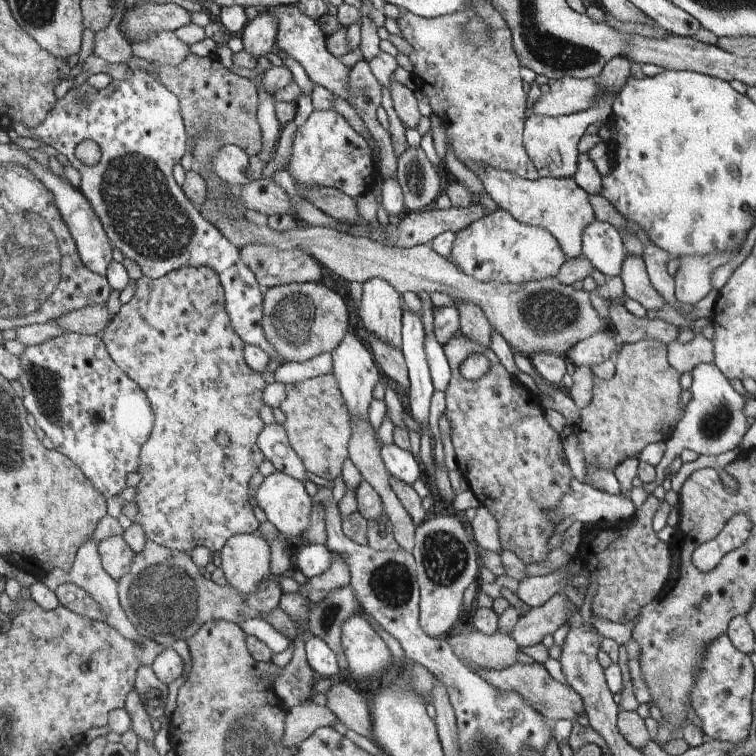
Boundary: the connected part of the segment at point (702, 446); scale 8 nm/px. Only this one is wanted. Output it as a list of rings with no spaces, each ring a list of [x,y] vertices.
[[[715,362],[699,364],[692,370],[692,382],[689,390],[692,398],[683,412],[684,416],[676,423],[675,430],[666,443],[662,460],[656,464],[656,480],[643,484],[649,496],[669,475],[668,466],[684,449],[690,449],[699,455],[718,456],[724,453],[732,456],[738,450],[743,436],[749,429],[744,412],[746,398],[740,395],[729,382],[729,378],[716,366]]]

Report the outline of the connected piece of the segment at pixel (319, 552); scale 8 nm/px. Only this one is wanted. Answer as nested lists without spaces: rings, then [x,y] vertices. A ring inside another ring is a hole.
[[[296,544],[296,570],[302,572],[306,578],[312,578],[330,568],[334,554],[326,545]]]

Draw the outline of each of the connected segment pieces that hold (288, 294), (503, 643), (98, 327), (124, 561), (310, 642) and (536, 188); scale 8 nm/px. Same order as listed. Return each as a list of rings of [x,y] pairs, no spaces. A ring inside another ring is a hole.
[[[321,282],[290,283],[264,290],[263,332],[283,361],[304,362],[320,353],[331,353],[345,338],[348,308],[344,300]]]
[[[496,631],[487,635],[478,632],[462,632],[448,635],[449,645],[463,663],[472,670],[496,669],[501,671],[514,665],[516,646],[510,634]]]
[[[106,304],[88,305],[84,309],[68,313],[53,323],[64,327],[67,332],[96,335],[110,322],[110,310]]]
[[[123,535],[103,538],[98,550],[103,569],[116,582],[130,572],[135,552]]]
[[[312,635],[305,641],[305,649],[309,662],[320,677],[341,677],[337,654],[325,639]]]
[[[478,165],[476,168],[474,172],[500,209],[509,211],[515,219],[526,225],[535,225],[550,231],[559,240],[567,259],[582,255],[582,231],[596,218],[589,194],[578,186],[574,177],[561,179],[540,177],[537,181],[533,181],[508,171],[488,169],[485,165]]]

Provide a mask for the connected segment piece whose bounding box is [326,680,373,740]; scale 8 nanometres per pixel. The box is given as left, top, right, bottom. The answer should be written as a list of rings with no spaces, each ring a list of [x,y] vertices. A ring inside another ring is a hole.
[[[341,681],[326,695],[328,697],[326,706],[346,728],[372,740],[373,722],[371,712],[368,711],[368,702],[351,681]]]

